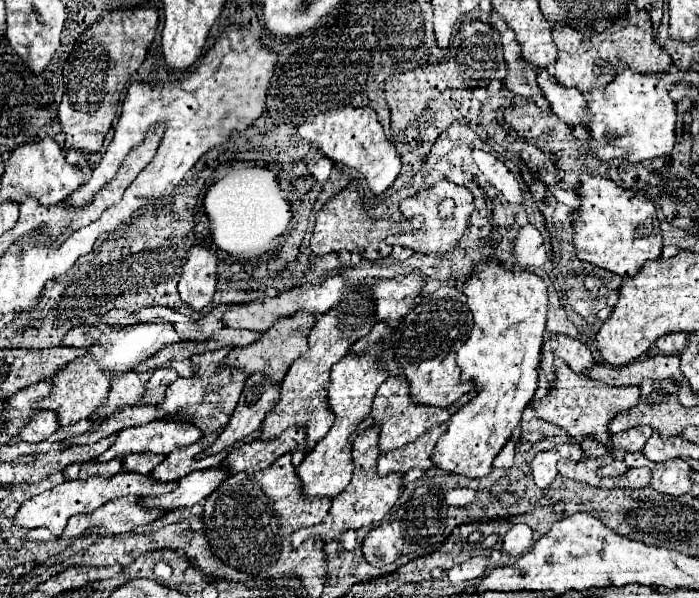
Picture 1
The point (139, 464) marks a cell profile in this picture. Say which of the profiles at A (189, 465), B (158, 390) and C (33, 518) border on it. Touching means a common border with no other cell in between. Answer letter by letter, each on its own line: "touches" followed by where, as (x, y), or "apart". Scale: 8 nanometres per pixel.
A: touches (157, 464)
B: apart
C: touches (134, 472)

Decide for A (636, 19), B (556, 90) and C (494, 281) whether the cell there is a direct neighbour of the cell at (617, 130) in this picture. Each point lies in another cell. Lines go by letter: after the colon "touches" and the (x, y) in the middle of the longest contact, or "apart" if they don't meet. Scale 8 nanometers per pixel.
A: touches (619, 73)
B: touches (587, 110)
C: apart

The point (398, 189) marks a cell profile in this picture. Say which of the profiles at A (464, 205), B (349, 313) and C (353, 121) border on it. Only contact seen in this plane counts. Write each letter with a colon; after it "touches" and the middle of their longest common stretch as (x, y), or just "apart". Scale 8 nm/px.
A: touches (404, 200)
B: apart
C: touches (383, 191)

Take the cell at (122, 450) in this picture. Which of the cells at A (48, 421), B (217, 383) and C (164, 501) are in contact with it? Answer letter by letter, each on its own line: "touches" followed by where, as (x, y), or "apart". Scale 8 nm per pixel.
A: apart
B: touches (195, 426)
C: apart

